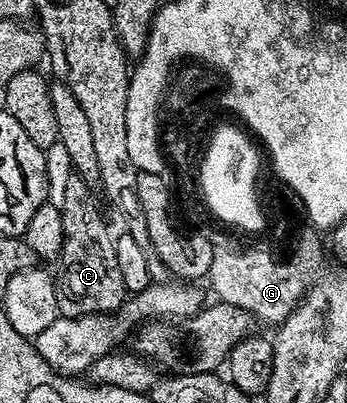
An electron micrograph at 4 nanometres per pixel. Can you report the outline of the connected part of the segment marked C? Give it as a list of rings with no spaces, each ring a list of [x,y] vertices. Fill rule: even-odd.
[[[79,174],[69,177],[65,188],[65,201],[61,208],[61,221],[65,225],[63,253],[57,263],[63,268],[57,271],[59,314],[62,317],[85,317],[114,313],[123,306],[129,292],[121,281],[121,268],[117,266],[115,239],[91,196],[93,187]]]

